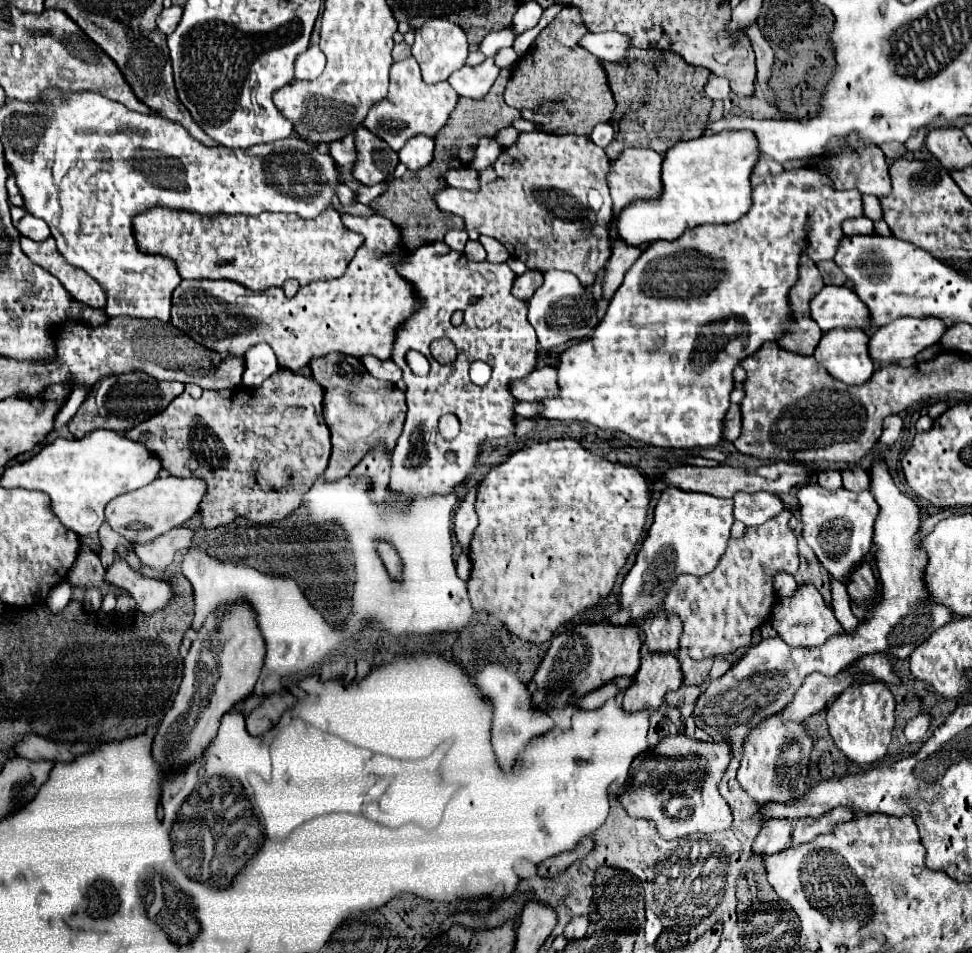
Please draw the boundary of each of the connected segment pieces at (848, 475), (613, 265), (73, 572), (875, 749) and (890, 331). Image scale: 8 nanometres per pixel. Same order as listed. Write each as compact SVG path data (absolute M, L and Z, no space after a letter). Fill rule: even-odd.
M849 467L841 471L843 475L843 487L853 491L853 493L861 493L861 491L869 491L869 475L865 469L861 467Z
M615 237L613 241L613 257L607 265L607 275L603 279L603 301L609 301L617 287L623 281L625 271L635 263L635 259L643 253L645 245L625 245L621 237Z
M81 541L81 549L77 553L77 561L73 563L73 567L67 573L67 581L73 587L81 587L81 583L93 583L93 575L105 575L105 569L99 561L99 555L93 553L83 541Z
M859 683L843 691L827 711L827 725L835 745L851 759L853 763L867 767L879 761L887 753L895 725L896 702L885 683ZM893 699L893 701L889 701Z
M899 317L897 321L891 321L889 325L883 325L877 329L869 339L869 355L875 363L897 363L899 359L915 357L925 347L937 345L941 335L947 331L945 321L939 317Z

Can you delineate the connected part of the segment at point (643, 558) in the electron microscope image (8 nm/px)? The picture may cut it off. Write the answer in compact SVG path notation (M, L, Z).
M667 487L657 501L653 525L637 553L637 561L623 579L619 609L631 611L631 621L645 619L663 605L667 591L681 573L711 573L727 549L733 519L733 499L685 493L681 489Z

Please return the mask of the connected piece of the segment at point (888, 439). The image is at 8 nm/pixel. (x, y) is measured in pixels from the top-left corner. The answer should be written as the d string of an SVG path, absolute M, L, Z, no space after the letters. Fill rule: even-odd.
M891 415L891 417L887 417L885 423L883 423L883 435L881 435L879 443L885 445L885 447L891 447L891 445L897 441L901 429L903 429L903 421L901 421L899 415Z

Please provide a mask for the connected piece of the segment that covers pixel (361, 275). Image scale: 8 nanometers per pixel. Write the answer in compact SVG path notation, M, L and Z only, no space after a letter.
M343 215L343 223L347 229L361 233L365 245L357 249L349 269L339 279L305 285L291 299L283 289L255 293L227 279L181 281L173 291L171 323L223 359L227 355L245 355L251 347L267 343L275 351L279 367L295 373L309 365L313 357L333 351L353 357L373 355L389 359L397 327L419 309L415 287L397 273L409 251L401 241L401 231L381 215Z

